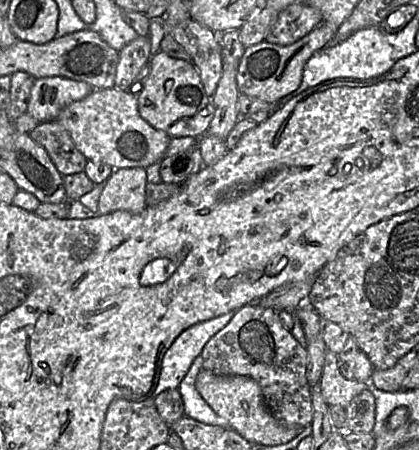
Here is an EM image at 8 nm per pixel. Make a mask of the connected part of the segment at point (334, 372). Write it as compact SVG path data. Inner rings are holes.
M327 351L320 379L321 391L329 406L339 405L346 408L351 400L371 388L368 383L363 383L345 378L338 367L337 354Z

